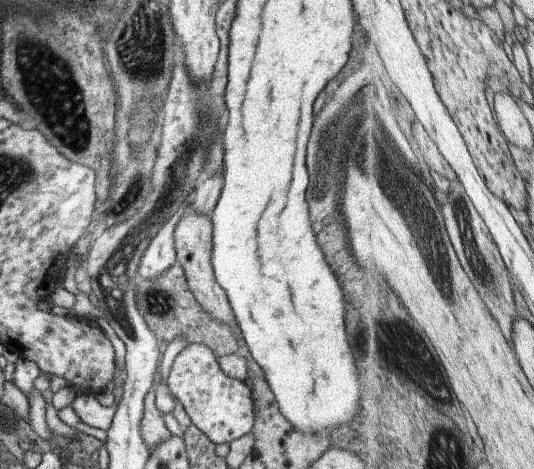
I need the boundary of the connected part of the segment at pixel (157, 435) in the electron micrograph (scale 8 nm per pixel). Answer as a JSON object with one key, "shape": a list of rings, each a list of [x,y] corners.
{"shape":[[[153,391],[145,396],[143,417],[141,417],[141,433],[143,433],[143,441],[149,447],[149,453],[153,451],[153,447],[157,447],[159,443],[171,439],[172,434],[169,432],[163,420],[163,413],[159,411],[157,406],[157,396],[153,395]]]}

